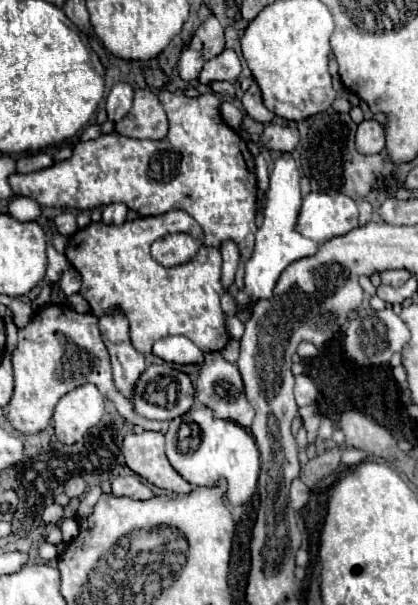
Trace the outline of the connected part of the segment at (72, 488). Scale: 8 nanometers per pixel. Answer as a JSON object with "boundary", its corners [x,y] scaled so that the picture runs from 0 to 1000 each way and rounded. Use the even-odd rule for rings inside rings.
{"boundary":[[[177,787],[177,790],[167,790],[158,797],[158,810],[153,813],[158,813],[163,823],[187,823],[187,820],[201,817],[201,810],[206,810],[206,797],[191,787]]]}

